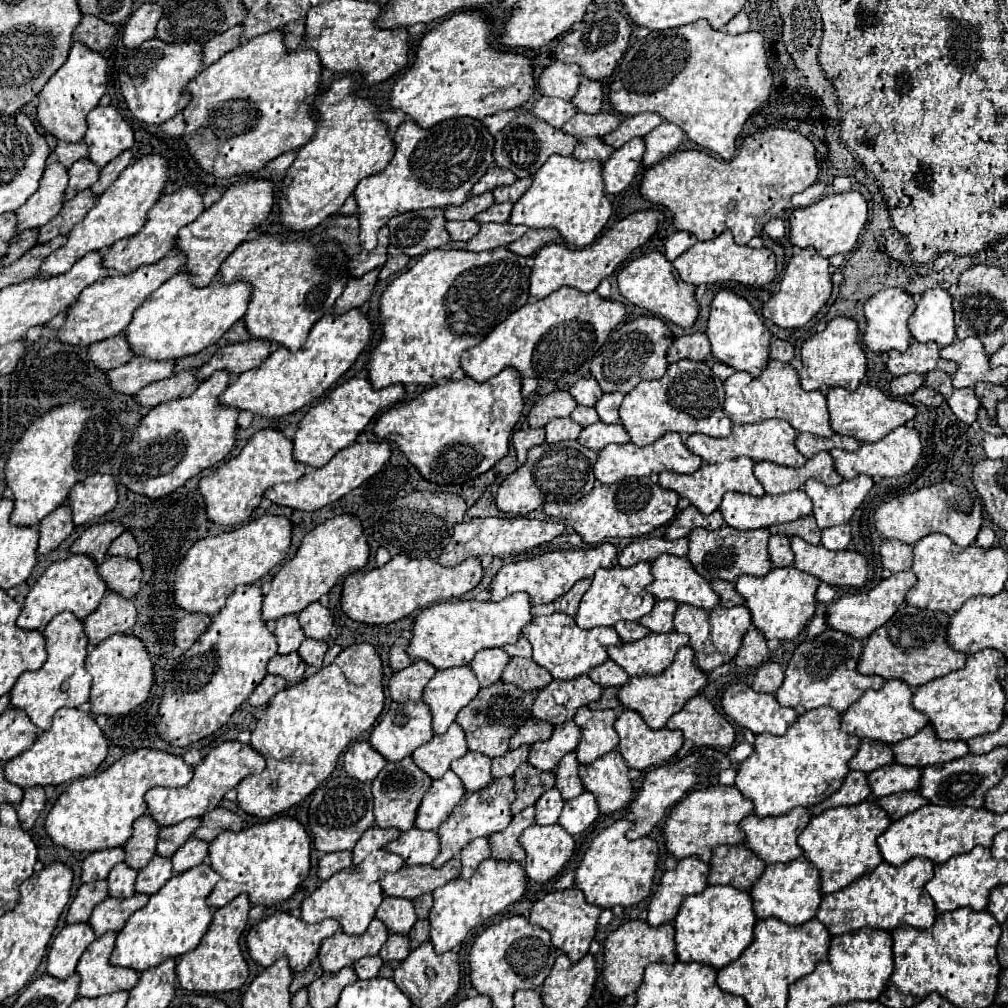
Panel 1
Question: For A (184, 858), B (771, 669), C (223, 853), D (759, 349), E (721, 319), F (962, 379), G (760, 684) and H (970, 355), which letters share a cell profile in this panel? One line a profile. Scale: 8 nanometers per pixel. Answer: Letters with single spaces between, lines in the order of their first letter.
A
B G
C
D E
F H

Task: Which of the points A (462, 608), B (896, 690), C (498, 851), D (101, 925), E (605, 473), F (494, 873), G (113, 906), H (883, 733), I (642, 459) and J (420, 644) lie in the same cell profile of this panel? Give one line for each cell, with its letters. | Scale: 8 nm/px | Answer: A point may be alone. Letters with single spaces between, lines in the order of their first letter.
A J
B H
C
D G
E I
F

